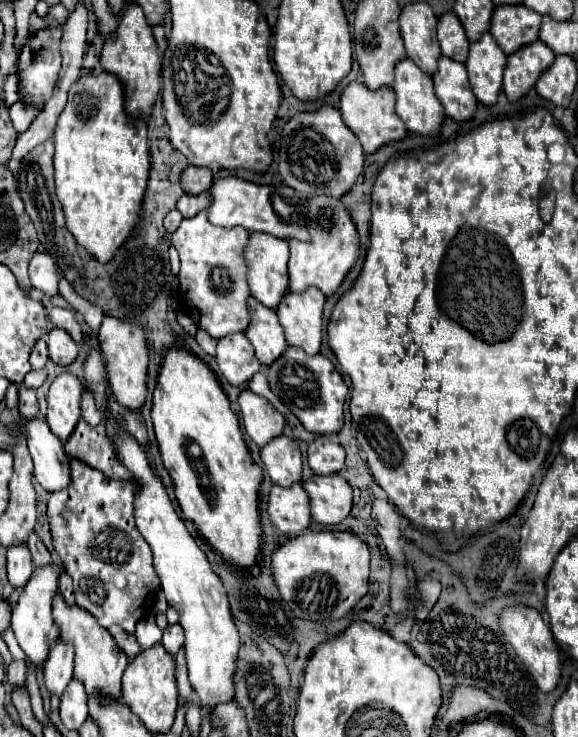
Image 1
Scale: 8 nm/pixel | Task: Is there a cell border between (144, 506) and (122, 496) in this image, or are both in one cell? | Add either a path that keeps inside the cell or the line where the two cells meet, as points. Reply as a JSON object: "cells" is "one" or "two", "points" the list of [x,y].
{"cells":"two","points":[[136,480],[138,483],[138,493],[135,495],[134,500],[136,528],[139,528],[140,536],[143,536],[144,540],[151,546],[153,560]]}

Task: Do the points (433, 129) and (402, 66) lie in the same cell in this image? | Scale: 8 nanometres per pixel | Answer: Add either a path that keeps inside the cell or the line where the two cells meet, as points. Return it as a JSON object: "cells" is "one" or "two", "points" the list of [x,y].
{"cells":"one","points":[[429,110],[415,97],[412,83]]}

